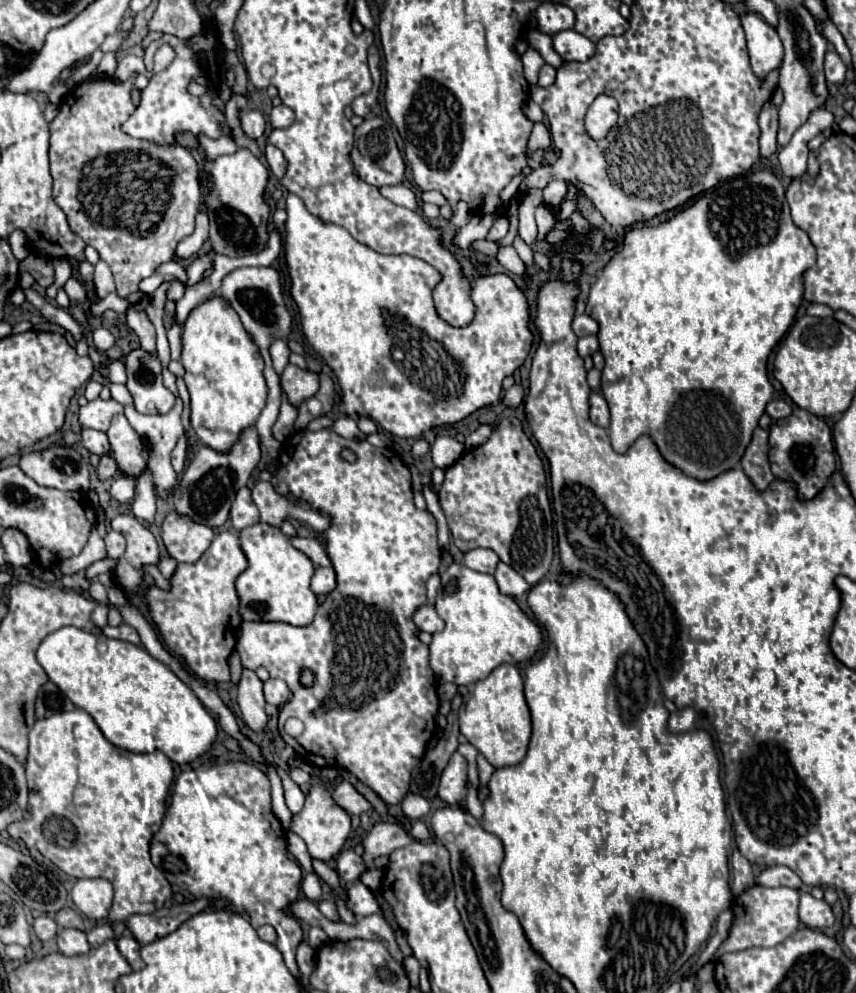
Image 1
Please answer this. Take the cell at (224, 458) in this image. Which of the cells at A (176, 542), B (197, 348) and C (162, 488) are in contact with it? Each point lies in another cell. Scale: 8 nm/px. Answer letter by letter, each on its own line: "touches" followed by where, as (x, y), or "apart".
A: touches (194, 520)
B: touches (231, 445)
C: touches (174, 488)

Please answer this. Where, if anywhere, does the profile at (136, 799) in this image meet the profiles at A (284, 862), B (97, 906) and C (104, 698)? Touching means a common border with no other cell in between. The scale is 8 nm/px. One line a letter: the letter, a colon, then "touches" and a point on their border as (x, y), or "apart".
A: touches (150, 854)
B: touches (113, 893)
C: touches (119, 746)

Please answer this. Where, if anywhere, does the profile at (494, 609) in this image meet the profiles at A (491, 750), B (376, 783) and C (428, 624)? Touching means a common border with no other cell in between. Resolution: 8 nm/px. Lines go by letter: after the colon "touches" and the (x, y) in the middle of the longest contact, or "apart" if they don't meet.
A: touches (492, 670)
B: touches (431, 667)
C: touches (441, 618)

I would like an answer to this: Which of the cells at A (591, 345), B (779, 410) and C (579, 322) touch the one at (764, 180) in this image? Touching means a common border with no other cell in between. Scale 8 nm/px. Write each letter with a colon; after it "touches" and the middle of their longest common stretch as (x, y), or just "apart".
A: touches (598, 341)
B: touches (768, 402)
C: touches (593, 320)

